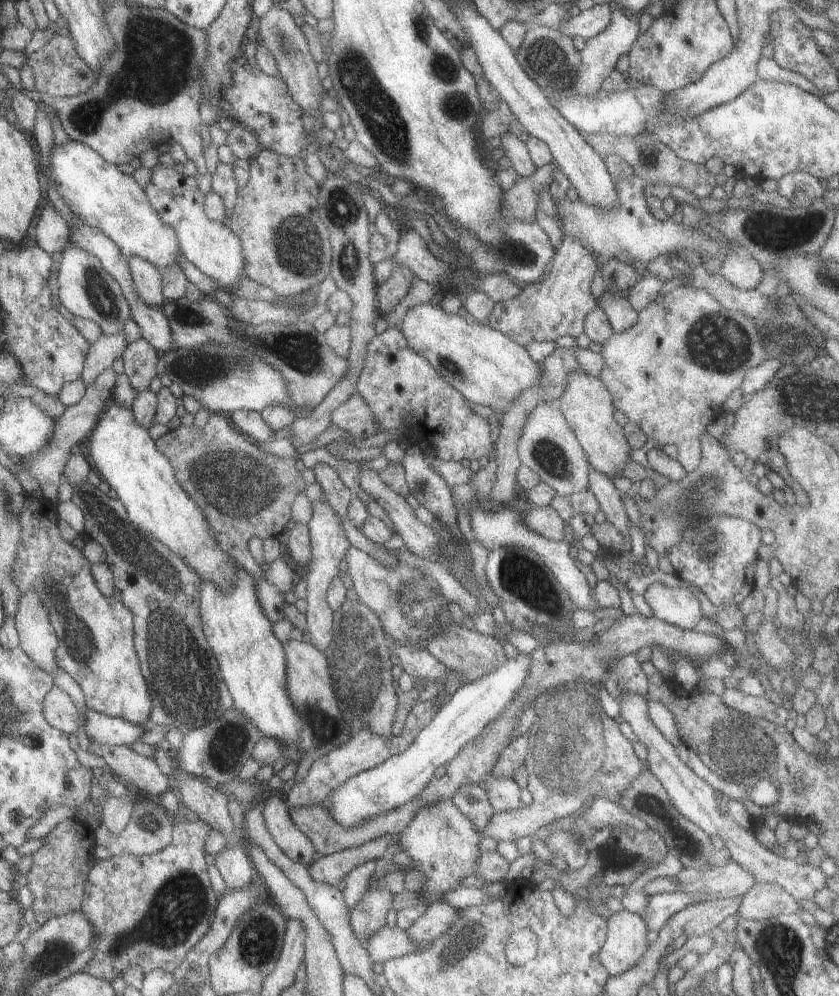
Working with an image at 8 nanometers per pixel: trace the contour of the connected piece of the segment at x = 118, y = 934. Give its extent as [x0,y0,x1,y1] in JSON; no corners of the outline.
[81,820,217,980]

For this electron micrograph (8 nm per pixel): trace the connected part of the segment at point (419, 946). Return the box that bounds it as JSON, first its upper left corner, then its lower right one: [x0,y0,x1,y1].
[363,926,433,964]

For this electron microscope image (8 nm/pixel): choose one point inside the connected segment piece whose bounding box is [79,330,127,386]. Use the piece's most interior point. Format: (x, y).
(105, 349)

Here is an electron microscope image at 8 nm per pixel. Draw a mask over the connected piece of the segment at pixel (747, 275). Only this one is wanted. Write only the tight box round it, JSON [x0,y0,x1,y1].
[719,244,763,290]

